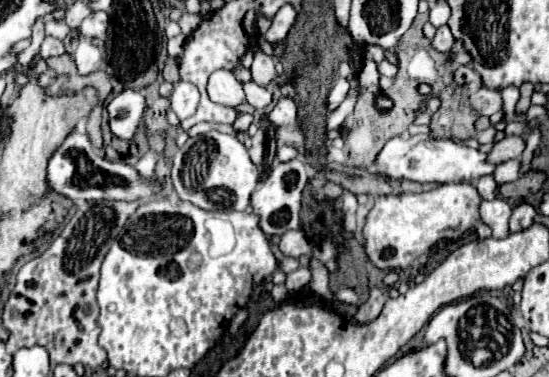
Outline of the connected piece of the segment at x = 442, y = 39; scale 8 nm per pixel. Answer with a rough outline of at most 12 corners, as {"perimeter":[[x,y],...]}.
{"perimeter":[[441,26],[433,38],[439,52],[451,50],[453,34]]}

